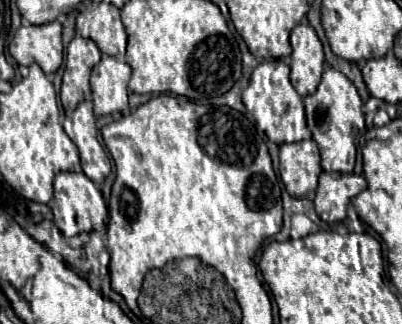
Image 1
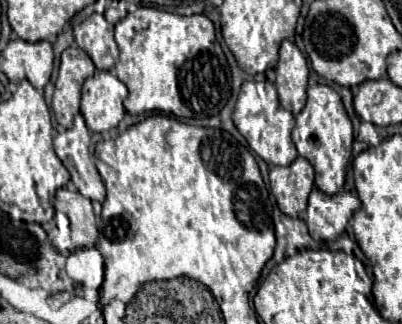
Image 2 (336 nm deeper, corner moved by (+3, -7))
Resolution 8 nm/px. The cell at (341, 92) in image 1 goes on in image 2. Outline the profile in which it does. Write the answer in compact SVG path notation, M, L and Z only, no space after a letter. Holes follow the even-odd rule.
M314 84L308 88L308 102L304 110L296 116L296 128L292 130L292 140L296 144L298 154L304 156L312 166L316 158L316 186L326 194L340 192L346 180L346 166L350 160L354 134L342 98L334 88L326 84Z

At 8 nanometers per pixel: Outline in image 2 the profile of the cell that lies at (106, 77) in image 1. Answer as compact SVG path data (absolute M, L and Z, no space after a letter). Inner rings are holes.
M98 70L82 86L82 106L80 114L92 132L106 132L118 126L126 110L122 100L128 90L110 70Z

